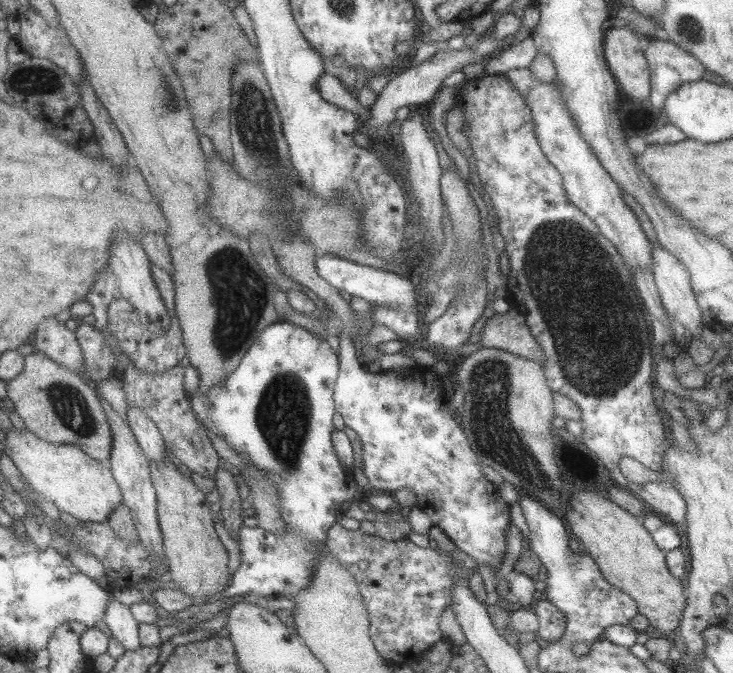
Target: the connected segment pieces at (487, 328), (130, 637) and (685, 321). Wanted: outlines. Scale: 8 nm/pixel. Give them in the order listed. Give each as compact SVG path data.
M516 309L487 319L481 328L480 347L506 350L520 358L536 360L542 366L546 362L544 351L532 336L525 317Z
M110 589L110 593L112 593L112 596L109 598L106 612L103 616L106 626L108 626L110 632L112 632L112 636L117 638L124 645L124 648L127 651L139 649L139 646L142 645L141 640L139 639L140 623L134 618L134 615L130 611L130 607L128 605L124 605L122 602L119 602L114 597L112 589Z
M653 246L653 248L651 274L658 288L663 306L670 315L674 316L680 324L683 324L683 326L691 332L693 338L699 339L700 342L702 342L701 332L706 328L706 324L701 318L702 311L692 290L690 274L688 274L686 266L684 266L676 256L672 256L668 250L664 250L662 246Z

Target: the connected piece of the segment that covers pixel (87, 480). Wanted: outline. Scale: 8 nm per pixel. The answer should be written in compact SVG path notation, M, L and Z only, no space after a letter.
M12 427L6 430L7 438L1 451L6 453L17 466L29 486L40 498L53 503L58 510L63 510L82 521L104 522L108 520L109 514L123 502L123 494L118 487L109 467L103 467L99 461L88 456L76 445L52 444L51 442L38 438L33 432L26 429Z

